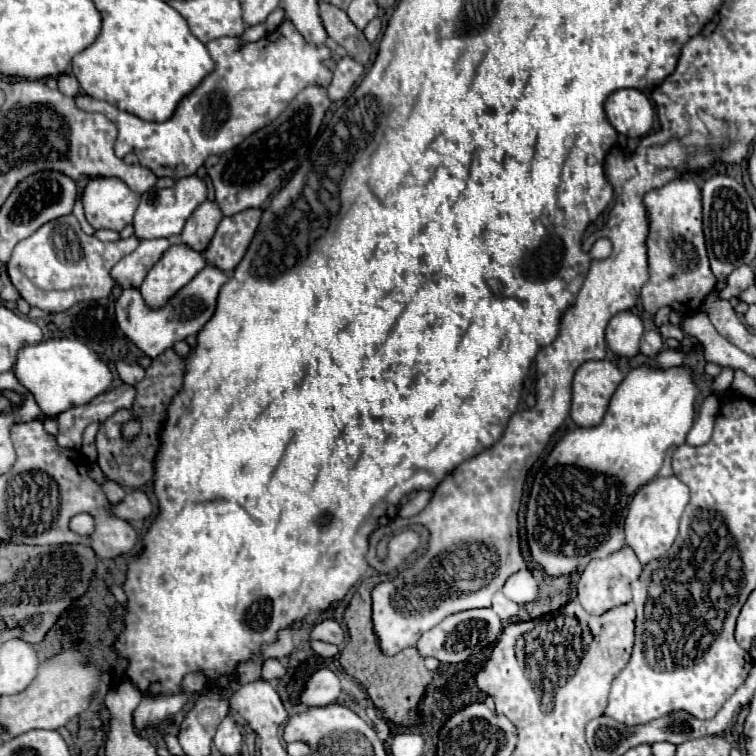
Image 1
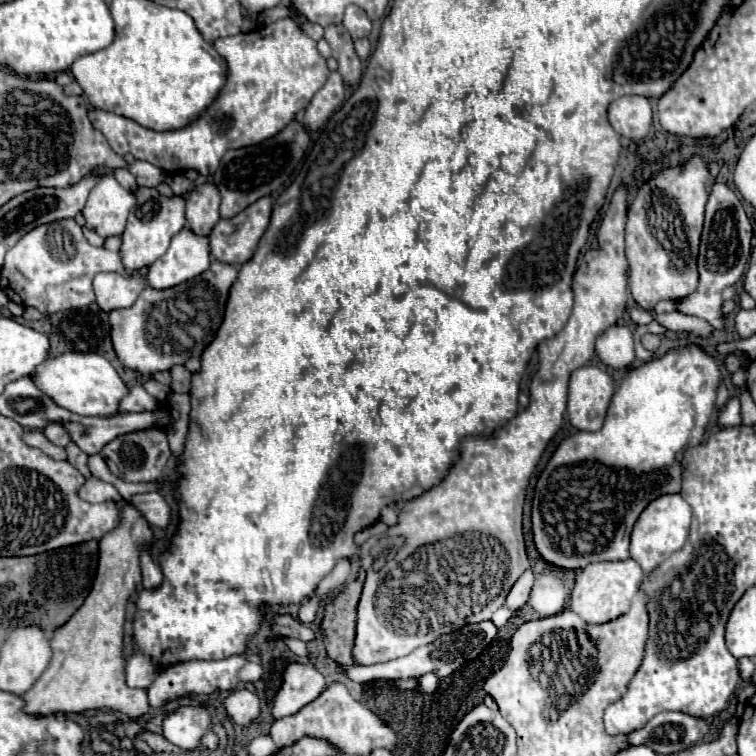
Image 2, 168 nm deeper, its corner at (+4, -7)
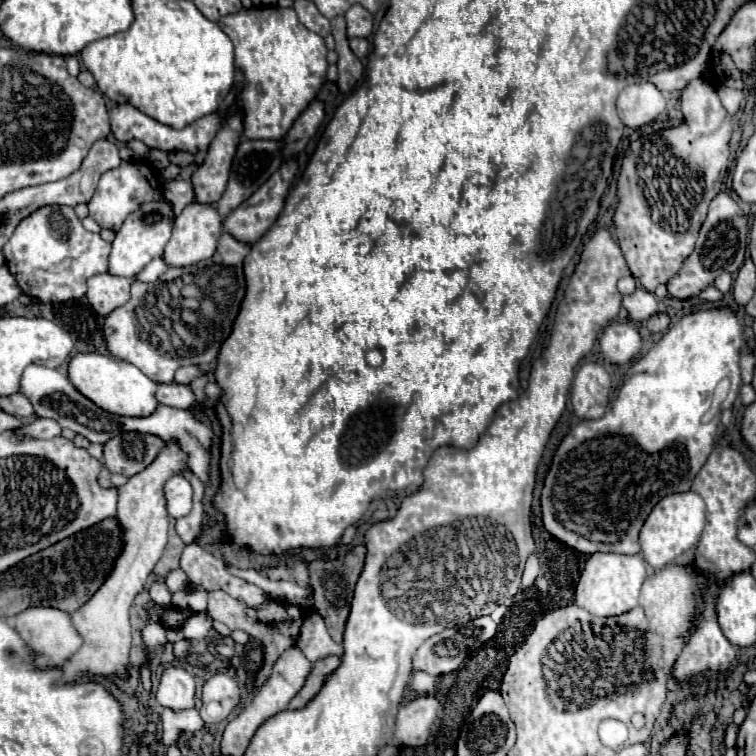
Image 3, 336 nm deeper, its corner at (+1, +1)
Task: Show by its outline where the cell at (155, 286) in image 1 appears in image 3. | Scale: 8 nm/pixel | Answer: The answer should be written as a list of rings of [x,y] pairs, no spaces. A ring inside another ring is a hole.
[[[191,202],[189,206],[185,206],[185,210],[175,220],[171,240],[167,242],[167,246],[163,250],[165,264],[169,268],[183,268],[183,266],[197,264],[205,258],[211,258],[215,254],[217,238],[221,234],[221,222],[223,222],[223,218],[217,214],[215,206],[197,204],[197,202]]]

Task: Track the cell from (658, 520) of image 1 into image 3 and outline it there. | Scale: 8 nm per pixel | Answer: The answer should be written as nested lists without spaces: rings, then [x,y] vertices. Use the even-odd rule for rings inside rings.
[[[679,492],[679,494],[665,496],[663,500],[659,500],[655,504],[655,508],[651,510],[651,514],[647,516],[647,520],[645,520],[643,528],[641,528],[639,542],[641,542],[643,558],[653,568],[667,566],[677,556],[689,552],[691,548],[695,548],[695,544],[699,542],[703,524],[705,524],[705,504],[703,504],[703,498],[699,494]]]

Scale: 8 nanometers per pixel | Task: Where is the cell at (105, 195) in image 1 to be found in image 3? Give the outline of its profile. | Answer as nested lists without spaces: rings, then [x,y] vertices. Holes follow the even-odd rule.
[[[123,162],[119,168],[113,168],[101,176],[99,186],[89,202],[89,216],[101,228],[111,228],[117,232],[121,228],[123,220],[131,212],[135,212],[135,208],[139,208],[139,204],[143,204],[147,200],[163,200],[157,170],[151,168],[151,164],[147,164],[147,162],[143,162],[143,164],[141,162]]]

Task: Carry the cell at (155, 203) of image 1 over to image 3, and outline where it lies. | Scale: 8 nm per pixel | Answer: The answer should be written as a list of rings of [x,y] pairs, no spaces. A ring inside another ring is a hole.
[[[157,200],[157,202],[141,204],[135,212],[131,212],[127,216],[127,220],[123,222],[121,230],[117,232],[117,236],[113,240],[113,250],[111,250],[111,256],[109,256],[109,272],[115,274],[115,276],[133,278],[153,258],[163,254],[167,240],[171,238],[173,222],[175,222],[175,214],[173,214],[173,206],[169,202]]]

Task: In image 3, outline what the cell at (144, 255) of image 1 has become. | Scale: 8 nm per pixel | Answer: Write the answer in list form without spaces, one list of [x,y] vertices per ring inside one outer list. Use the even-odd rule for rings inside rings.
[[[109,272],[91,276],[87,286],[89,286],[87,290],[89,304],[103,316],[123,306],[131,298],[129,294],[131,280],[123,280],[123,276],[113,276]]]

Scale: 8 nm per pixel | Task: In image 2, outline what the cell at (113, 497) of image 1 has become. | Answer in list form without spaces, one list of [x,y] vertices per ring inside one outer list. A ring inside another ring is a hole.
[[[142,552],[142,556],[140,556],[140,562],[142,562],[142,586],[144,588],[148,588],[148,590],[152,590],[152,588],[158,588],[160,584],[162,584],[162,572],[160,572],[160,568],[152,562],[152,558],[150,558],[150,554],[148,552]]]

